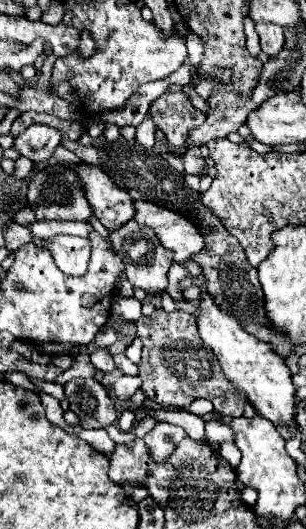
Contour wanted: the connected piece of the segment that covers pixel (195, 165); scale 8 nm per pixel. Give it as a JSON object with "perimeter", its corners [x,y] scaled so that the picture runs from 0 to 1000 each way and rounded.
{"perimeter":[[[631,280],[618,284],[605,295],[598,295],[598,310],[605,310],[605,325],[624,329],[624,333],[663,333],[663,299],[657,299],[657,287],[650,280]]]}

